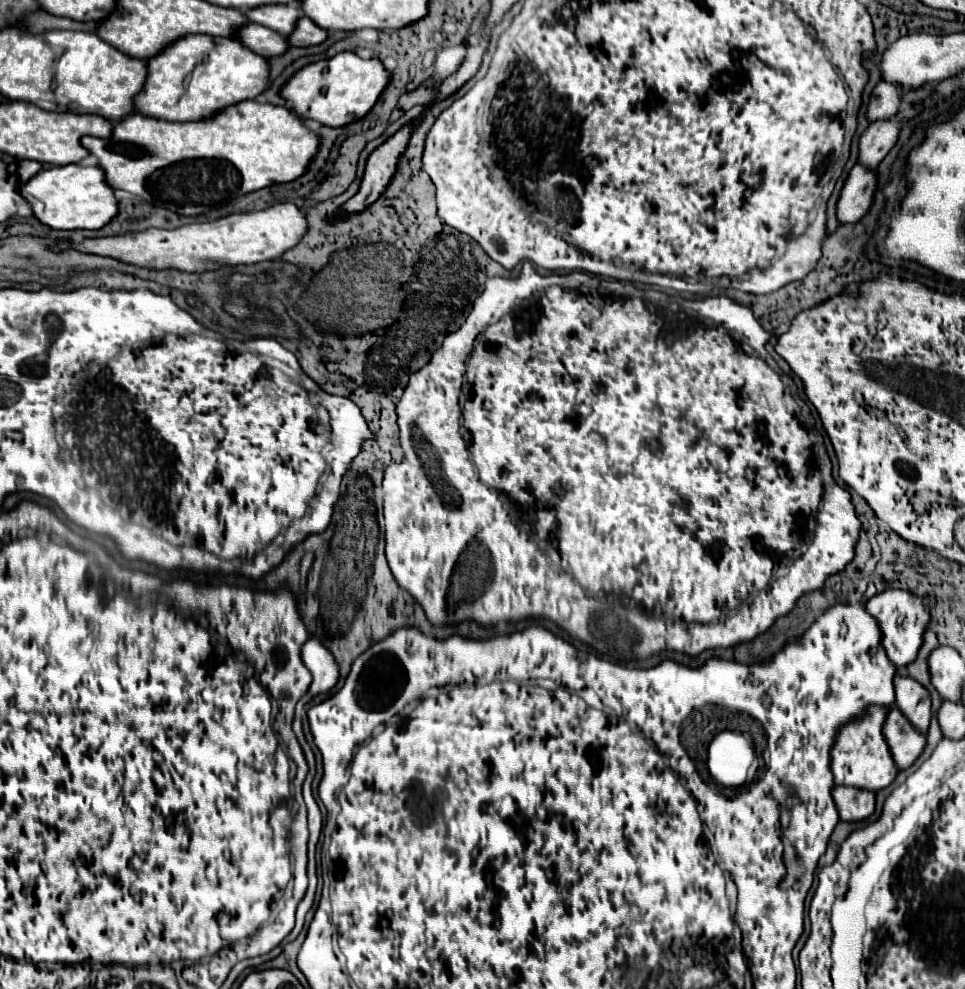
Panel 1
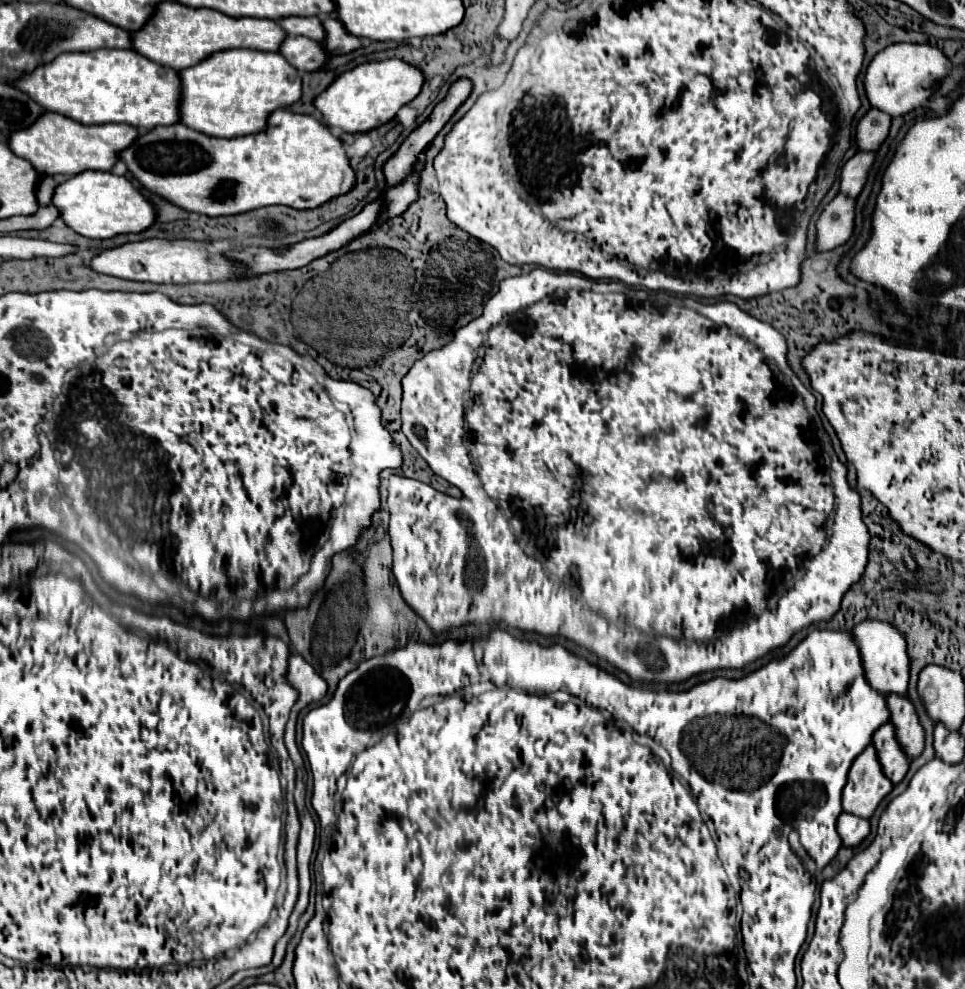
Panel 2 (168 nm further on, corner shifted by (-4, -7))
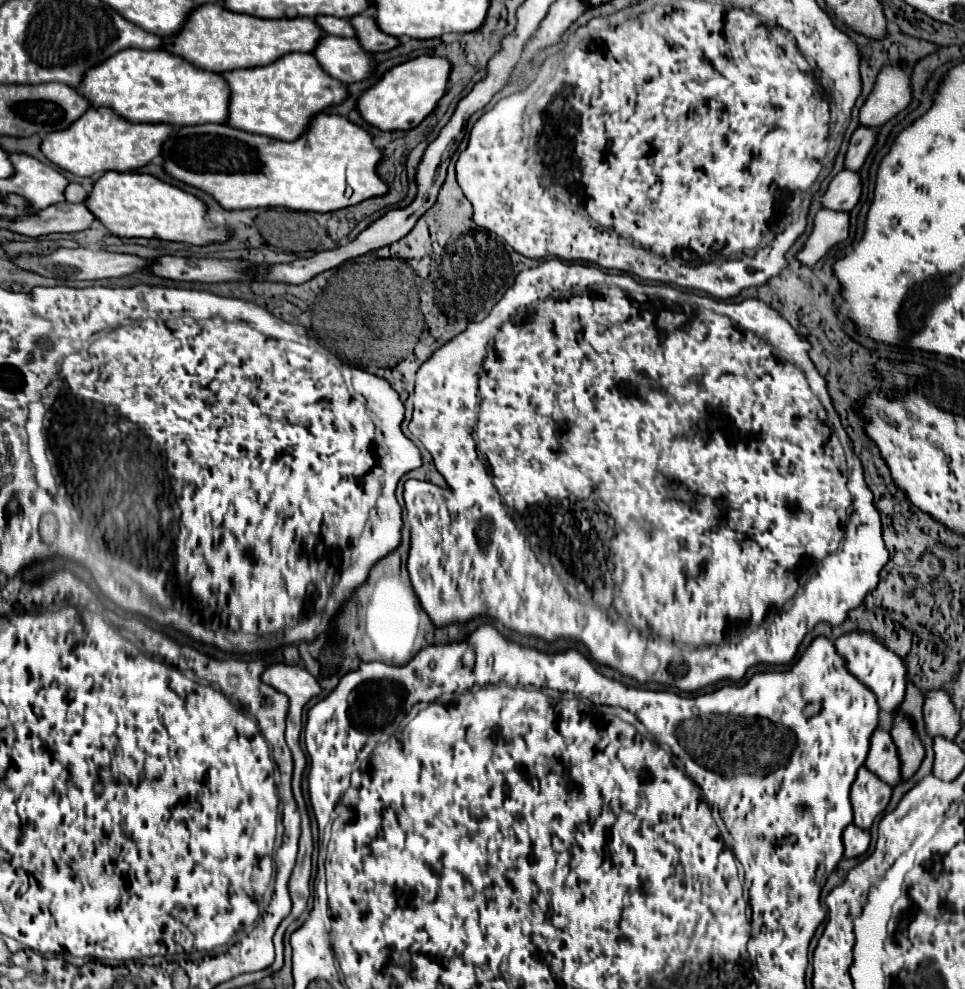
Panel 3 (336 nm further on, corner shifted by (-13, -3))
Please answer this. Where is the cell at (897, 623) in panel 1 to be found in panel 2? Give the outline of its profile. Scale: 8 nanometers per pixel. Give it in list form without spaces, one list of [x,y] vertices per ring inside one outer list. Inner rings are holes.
[[[863,620],[853,628],[855,642],[859,644],[859,652],[863,656],[863,668],[867,672],[867,680],[873,684],[873,688],[879,688],[879,692],[907,692],[909,684],[909,654],[907,654],[907,640],[897,630],[895,624],[883,622],[883,620]]]

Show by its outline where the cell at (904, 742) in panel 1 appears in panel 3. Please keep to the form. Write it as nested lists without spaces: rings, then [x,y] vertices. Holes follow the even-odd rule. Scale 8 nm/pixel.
[[[876,730],[870,738],[870,752],[864,764],[872,774],[880,776],[890,786],[896,786],[900,782],[900,760],[896,756],[896,746],[892,744],[892,738],[884,730]]]

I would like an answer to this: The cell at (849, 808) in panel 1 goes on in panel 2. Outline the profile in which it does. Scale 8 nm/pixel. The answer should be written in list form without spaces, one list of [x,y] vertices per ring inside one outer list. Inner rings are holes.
[[[843,812],[837,820],[837,832],[845,846],[857,846],[869,834],[869,820]]]

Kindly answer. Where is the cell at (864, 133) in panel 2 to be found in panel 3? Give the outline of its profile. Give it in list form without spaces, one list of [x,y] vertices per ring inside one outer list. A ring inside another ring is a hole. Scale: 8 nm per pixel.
[[[856,128],[856,132],[850,138],[848,144],[848,152],[846,152],[846,160],[844,160],[844,168],[858,172],[868,156],[868,152],[872,150],[876,140],[876,132],[870,128]]]

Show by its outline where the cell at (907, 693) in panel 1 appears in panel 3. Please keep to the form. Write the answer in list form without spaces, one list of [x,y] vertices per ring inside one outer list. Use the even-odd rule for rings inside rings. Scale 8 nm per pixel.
[[[896,720],[896,728],[892,728],[890,734],[898,748],[900,776],[904,782],[910,776],[914,776],[914,772],[920,768],[920,762],[924,758],[924,748],[922,748],[922,742],[916,736],[916,732],[912,732],[912,728],[908,728],[908,724],[900,724],[900,720]]]

